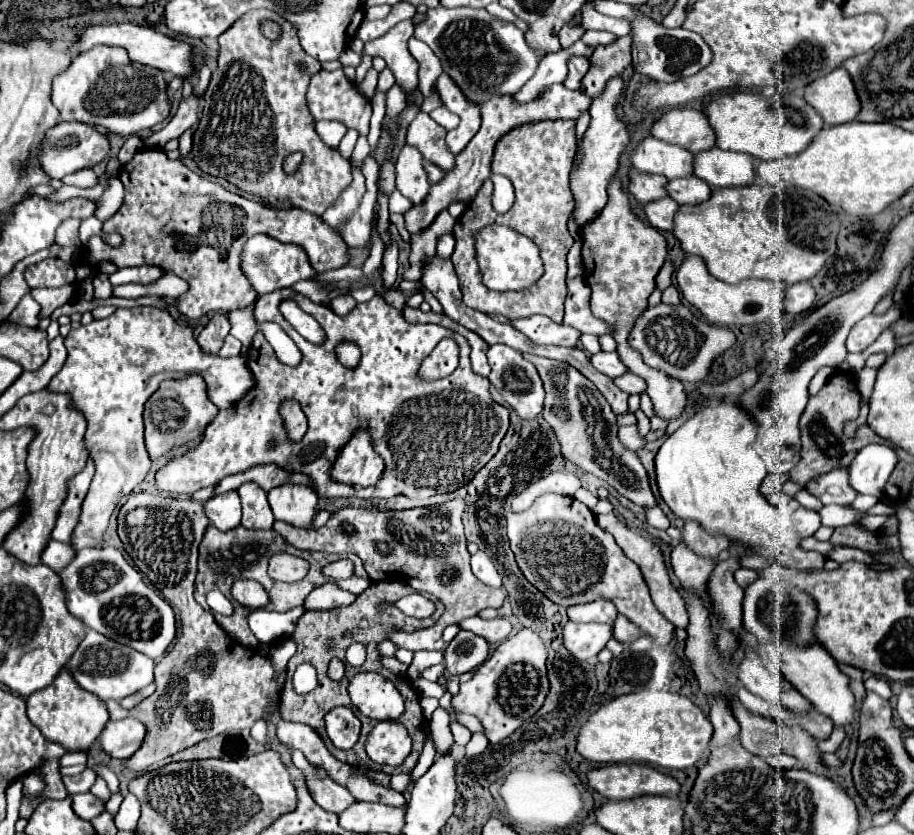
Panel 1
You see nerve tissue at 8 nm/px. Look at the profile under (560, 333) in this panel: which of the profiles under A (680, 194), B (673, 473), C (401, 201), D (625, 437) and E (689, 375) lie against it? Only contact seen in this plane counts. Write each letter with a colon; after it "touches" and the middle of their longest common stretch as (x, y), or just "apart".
A: apart
B: apart
C: apart
D: apart
E: apart

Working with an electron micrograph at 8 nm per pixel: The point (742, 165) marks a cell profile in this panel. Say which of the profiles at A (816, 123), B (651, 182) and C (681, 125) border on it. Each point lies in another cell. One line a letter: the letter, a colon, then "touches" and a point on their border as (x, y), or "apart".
A: touches (737, 151)
B: apart
C: touches (704, 149)

